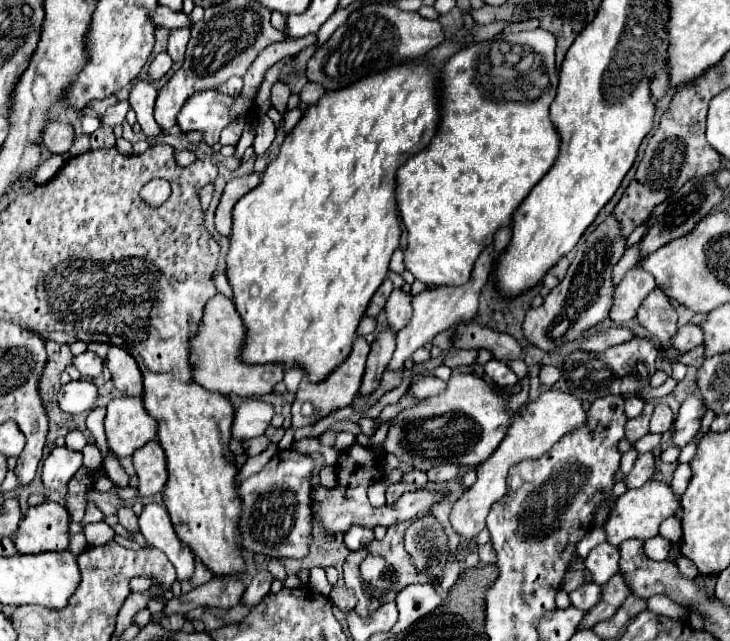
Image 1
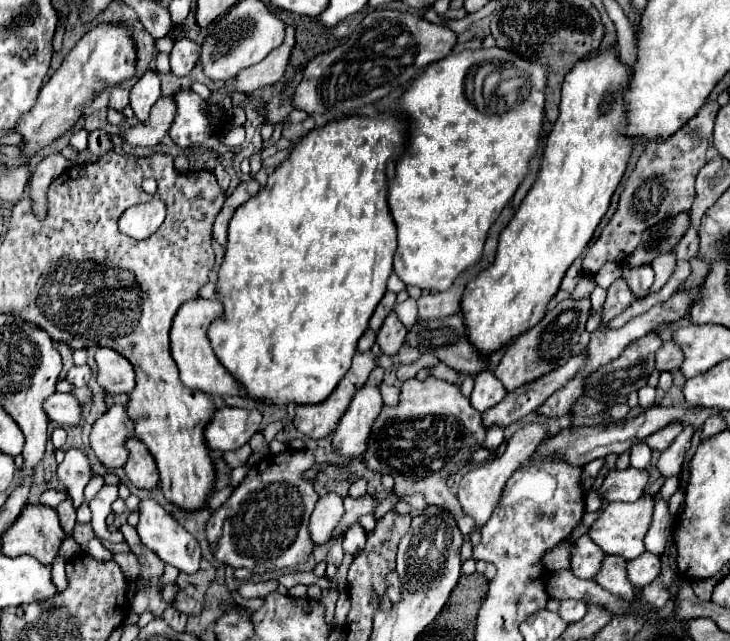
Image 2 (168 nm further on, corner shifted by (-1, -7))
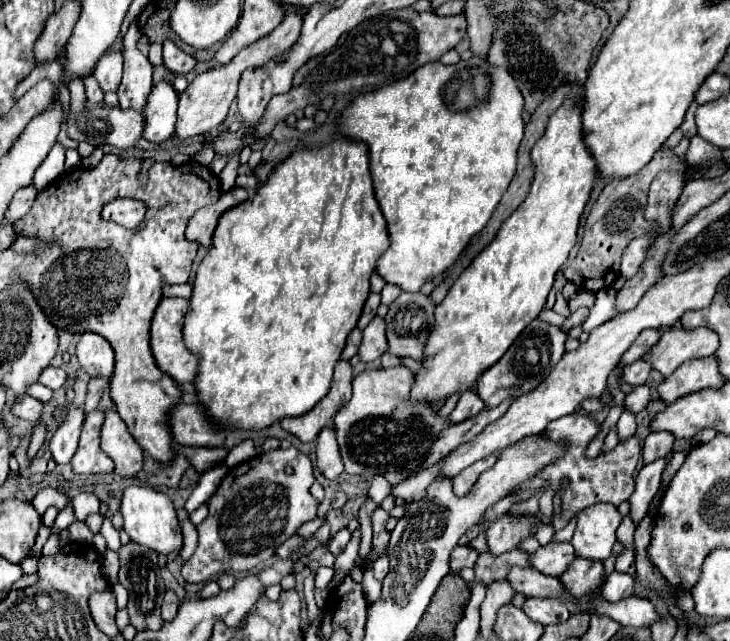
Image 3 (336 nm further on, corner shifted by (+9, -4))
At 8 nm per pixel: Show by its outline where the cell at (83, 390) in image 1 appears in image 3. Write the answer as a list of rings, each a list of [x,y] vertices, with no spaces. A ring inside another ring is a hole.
[[[21,396],[15,400],[13,404],[13,412],[25,420],[31,420],[31,422],[37,422],[43,414],[43,402],[33,398],[33,396]]]

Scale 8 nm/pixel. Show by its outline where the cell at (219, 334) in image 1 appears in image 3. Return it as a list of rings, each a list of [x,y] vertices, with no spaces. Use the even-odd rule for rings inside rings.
[[[163,298],[155,310],[151,322],[151,346],[157,366],[169,374],[175,382],[195,382],[199,374],[199,356],[193,354],[183,342],[183,318],[189,312],[189,300],[185,298]]]

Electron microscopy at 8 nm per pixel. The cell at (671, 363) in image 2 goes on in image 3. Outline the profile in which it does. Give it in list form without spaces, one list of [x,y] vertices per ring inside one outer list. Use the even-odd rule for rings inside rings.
[[[639,358],[639,360],[635,360],[631,366],[625,368],[625,372],[623,372],[623,382],[629,382],[631,386],[639,386],[639,384],[647,382],[651,370],[653,370],[653,368],[649,368],[649,362],[643,360],[643,358]]]

